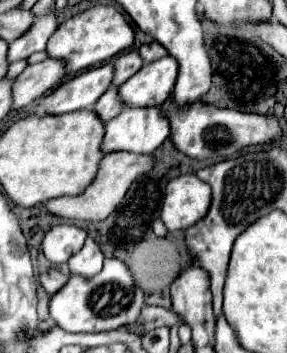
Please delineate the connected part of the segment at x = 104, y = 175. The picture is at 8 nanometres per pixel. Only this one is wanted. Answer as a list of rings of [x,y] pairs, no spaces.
[[[109,152],[105,154],[105,158],[101,160],[101,168],[97,178],[91,182],[91,186],[77,194],[77,196],[61,196],[61,198],[53,198],[45,204],[45,208],[61,218],[69,218],[69,220],[105,220],[111,212],[117,210],[117,206],[121,204],[123,196],[127,194],[127,190],[131,188],[133,180],[145,176],[145,172],[149,172],[149,168],[153,168],[155,164],[155,156],[153,154],[135,154],[135,152]]]

